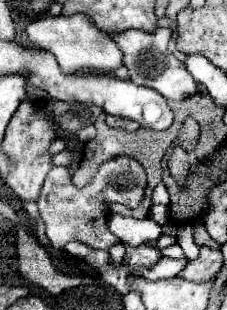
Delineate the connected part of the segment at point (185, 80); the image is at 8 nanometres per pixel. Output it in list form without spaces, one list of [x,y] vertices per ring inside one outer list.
[[[158,28],[154,34],[148,34],[142,30],[128,30],[128,32],[112,36],[112,38],[124,50],[124,66],[130,70],[130,80],[134,84],[154,88],[168,100],[184,100],[198,92],[196,80],[186,70],[184,62],[180,62],[174,54],[168,52],[168,44],[172,40],[170,28]]]

